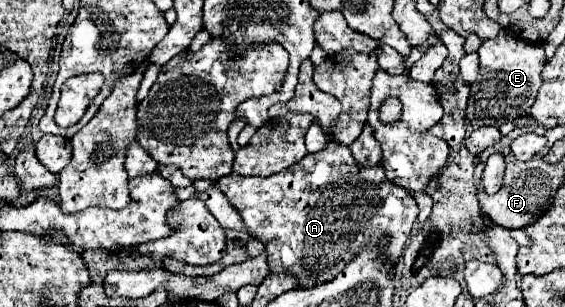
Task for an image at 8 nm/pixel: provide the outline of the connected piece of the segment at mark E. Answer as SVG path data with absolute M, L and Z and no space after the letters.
M501 31L495 39L481 43L479 61L481 69L477 81L471 85L467 121L473 123L473 127L501 127L503 123L515 121L519 115L529 113L541 87L541 71L547 61L543 45L533 45L525 39L519 39L517 35L511 35L511 31Z

